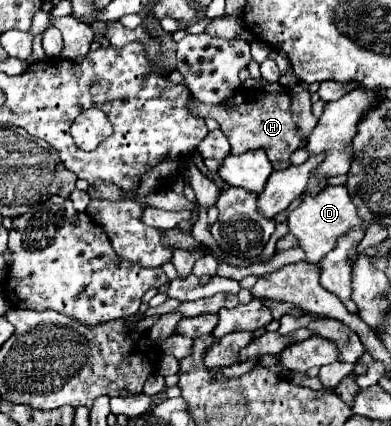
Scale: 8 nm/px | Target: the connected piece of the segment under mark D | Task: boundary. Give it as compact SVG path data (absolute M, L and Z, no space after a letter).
M327 186L319 194L311 196L305 194L301 198L301 204L289 214L289 232L299 240L299 246L307 254L307 262L319 262L329 250L335 248L335 242L339 236L343 236L351 226L361 224L361 218L357 216L355 204L351 202L345 186Z

